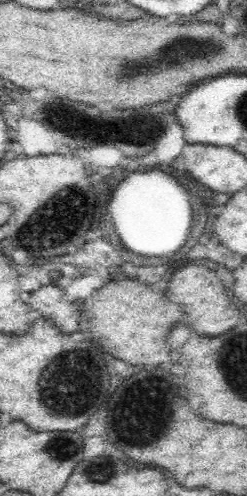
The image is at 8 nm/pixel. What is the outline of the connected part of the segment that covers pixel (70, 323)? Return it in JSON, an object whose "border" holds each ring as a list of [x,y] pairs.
{"border":[[[43,285],[32,292],[30,308],[42,313],[42,318],[49,320],[63,333],[72,334],[79,330],[80,314],[74,303],[64,296],[64,289],[58,285]]]}

